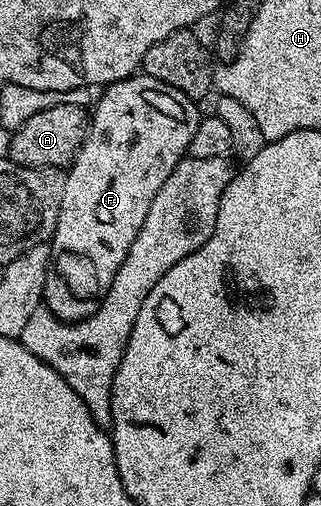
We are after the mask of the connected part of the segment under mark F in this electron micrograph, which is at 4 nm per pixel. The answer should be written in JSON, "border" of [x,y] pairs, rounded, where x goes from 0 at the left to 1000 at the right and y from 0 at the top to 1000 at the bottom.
{"border":[[[414,146],[361,166],[333,168],[315,182],[324,184],[315,190],[308,186],[280,221],[280,243],[274,261],[262,267],[262,287],[243,296],[243,304],[227,312],[199,350],[199,381],[181,415],[181,439],[156,468],[156,520],[143,542],[134,599],[187,632],[265,632],[280,619],[299,613],[299,603],[336,579],[343,557],[355,557],[355,542],[368,534],[368,526],[380,526],[430,455],[442,455],[442,439],[455,439],[455,421],[467,417],[467,399],[480,399],[480,383],[492,383],[492,375],[505,375],[505,360],[517,360],[517,352],[530,352],[542,328],[555,328],[555,320],[573,314],[592,289],[592,273],[604,273],[604,257],[617,257],[617,241],[629,235],[629,221],[611,215],[614,200],[601,192],[567,186],[567,178],[477,150]]]}

